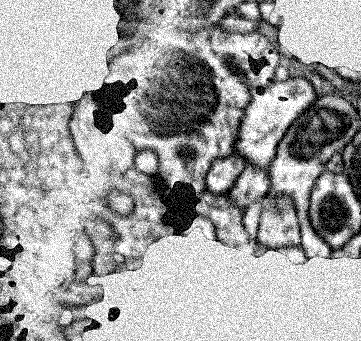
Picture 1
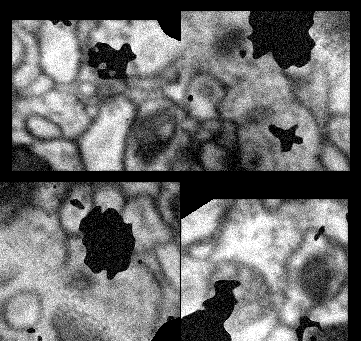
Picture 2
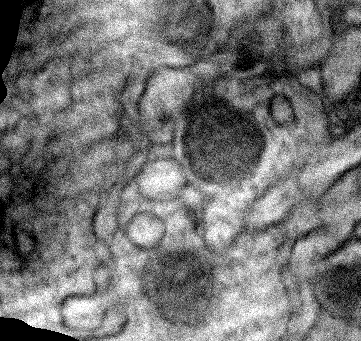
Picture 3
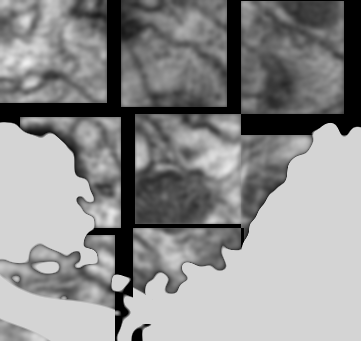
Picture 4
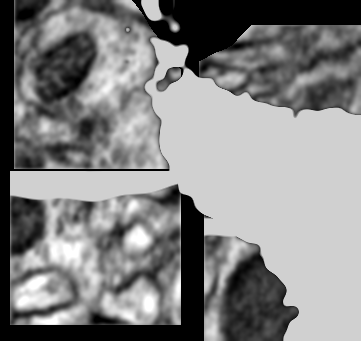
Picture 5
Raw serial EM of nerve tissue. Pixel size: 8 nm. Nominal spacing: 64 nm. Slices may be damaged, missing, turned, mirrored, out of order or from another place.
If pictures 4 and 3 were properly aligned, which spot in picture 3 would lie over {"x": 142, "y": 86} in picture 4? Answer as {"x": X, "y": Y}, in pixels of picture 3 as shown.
{"x": 108, "y": 138}

